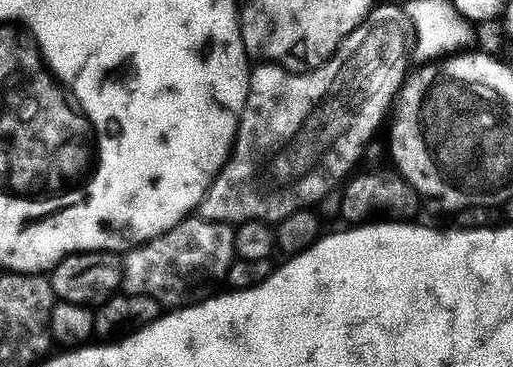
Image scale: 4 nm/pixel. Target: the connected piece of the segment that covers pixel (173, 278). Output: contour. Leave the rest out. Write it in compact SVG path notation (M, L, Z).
M190 215L171 231L159 235L124 254L125 274L121 280L124 292L147 295L162 307L173 307L177 301L177 277L181 281L205 281L208 277L224 278L235 259L234 226L224 221L205 221Z

